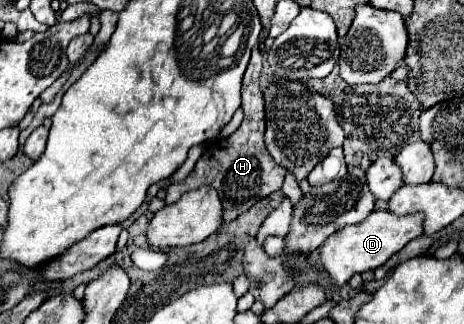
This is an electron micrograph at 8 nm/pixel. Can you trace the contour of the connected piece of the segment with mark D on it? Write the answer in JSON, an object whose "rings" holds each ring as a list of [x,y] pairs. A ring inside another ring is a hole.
{"rings":[[[375,210],[361,224],[345,226],[339,232],[331,234],[321,246],[321,264],[325,272],[331,276],[331,280],[337,286],[341,286],[353,274],[361,274],[367,270],[375,270],[377,266],[383,266],[407,242],[421,236],[423,234],[421,222],[423,222],[423,214],[407,214],[407,216],[395,214],[393,216],[393,212],[389,210]]]}

